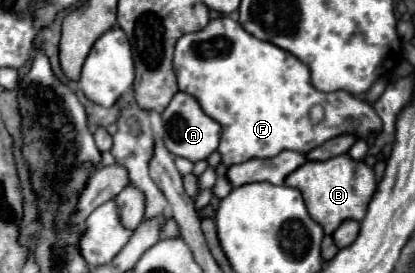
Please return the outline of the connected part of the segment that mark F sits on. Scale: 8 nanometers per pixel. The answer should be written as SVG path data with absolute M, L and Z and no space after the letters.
M217 16L203 30L181 36L175 46L173 70L179 90L193 94L205 114L221 124L223 132L217 152L221 154L221 162L225 166L243 164L251 158L273 158L283 150L307 154L329 138L337 138L337 134L353 134L355 138L363 138L367 134L377 134L383 128L383 122L371 104L343 90L329 94L317 90L311 84L309 68L301 60L297 60L287 50L273 46L271 42L253 38L241 28L239 22L231 20L229 16Z

